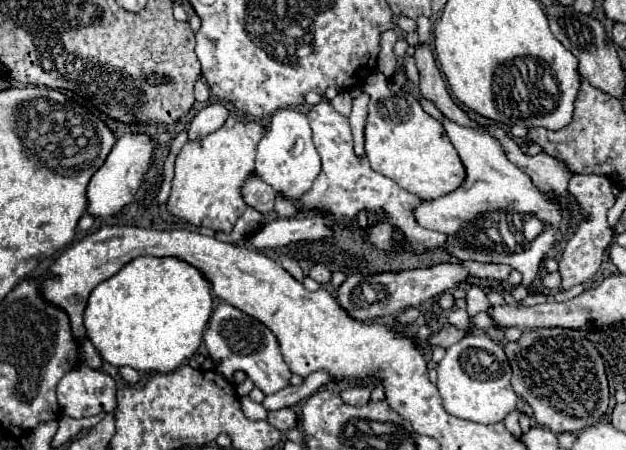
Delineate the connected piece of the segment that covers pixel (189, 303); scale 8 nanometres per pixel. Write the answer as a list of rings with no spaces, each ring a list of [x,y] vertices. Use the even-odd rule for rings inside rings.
[[[140,256],[92,290],[84,328],[104,362],[166,374],[198,350],[210,314],[210,284],[194,266],[178,258]]]

